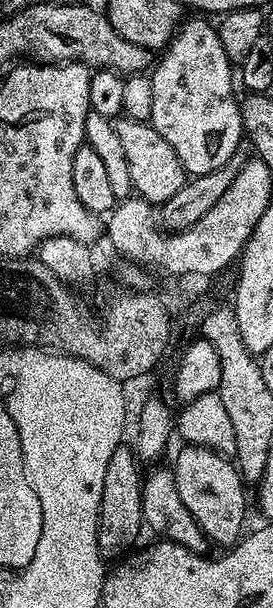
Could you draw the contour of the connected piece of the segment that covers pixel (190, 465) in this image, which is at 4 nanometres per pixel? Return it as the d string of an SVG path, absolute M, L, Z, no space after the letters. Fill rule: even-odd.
M189 445L181 448L183 451L175 457L172 462L174 480L176 481L176 493L180 493L180 501L184 501L184 509L192 513L196 525L206 535L211 544L214 543L218 549L229 549L242 538L244 528L242 522L246 519L246 491L242 474L238 472L237 466L227 456L218 455L207 447L191 447Z

